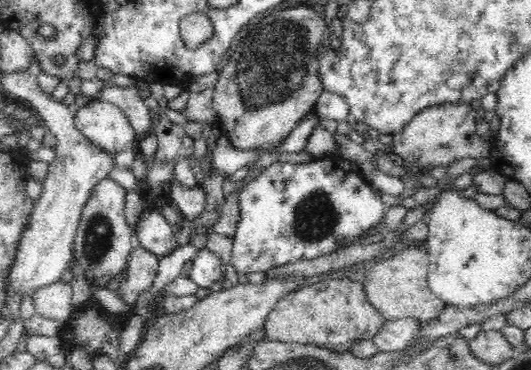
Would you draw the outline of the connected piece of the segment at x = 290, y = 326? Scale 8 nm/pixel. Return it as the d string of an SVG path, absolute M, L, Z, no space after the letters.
M322 277L320 281L312 285L302 286L302 288L283 296L276 303L276 306L268 312L263 328L265 330L265 338L270 341L314 344L342 353L350 351L352 344L356 340L372 340L374 334L378 334L378 330L382 328L382 324L386 321L380 315L380 311L368 301L366 291L364 291L364 283L354 281L349 277L344 279L326 279Z

